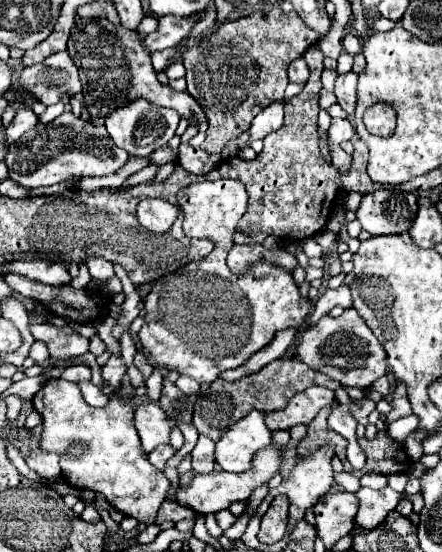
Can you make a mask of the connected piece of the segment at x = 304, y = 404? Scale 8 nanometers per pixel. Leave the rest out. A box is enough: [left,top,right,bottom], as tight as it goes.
[266,386,334,432]

